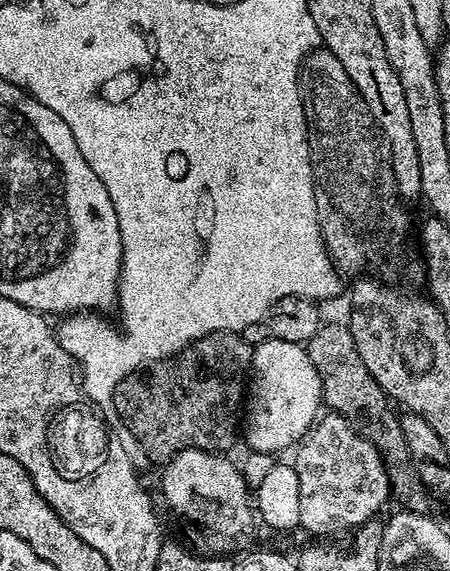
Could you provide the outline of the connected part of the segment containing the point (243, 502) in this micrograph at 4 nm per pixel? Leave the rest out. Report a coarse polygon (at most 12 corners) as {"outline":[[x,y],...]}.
{"outline":[[182,451],[160,489],[178,516],[248,537],[243,472],[219,453]]}

